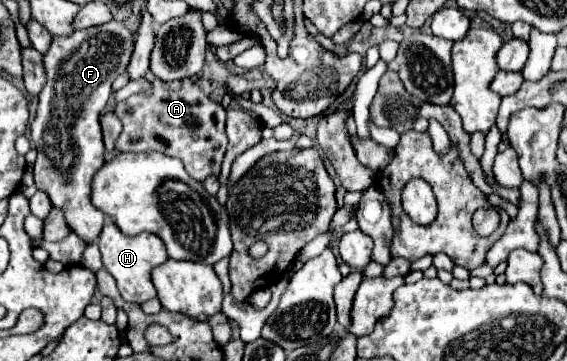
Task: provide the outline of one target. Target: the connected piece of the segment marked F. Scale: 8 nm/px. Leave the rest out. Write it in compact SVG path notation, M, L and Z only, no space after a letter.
M108 21L92 29L74 31L68 37L52 37L48 53L44 53L46 85L40 91L40 105L36 119L32 121L32 141L38 151L34 163L34 183L36 189L48 193L52 207L64 213L66 225L76 233L86 245L98 239L104 223L104 213L90 203L90 183L94 173L104 165L104 143L100 131L100 113L112 93L112 81L122 75L128 67L130 53L134 47L134 35L120 23Z

